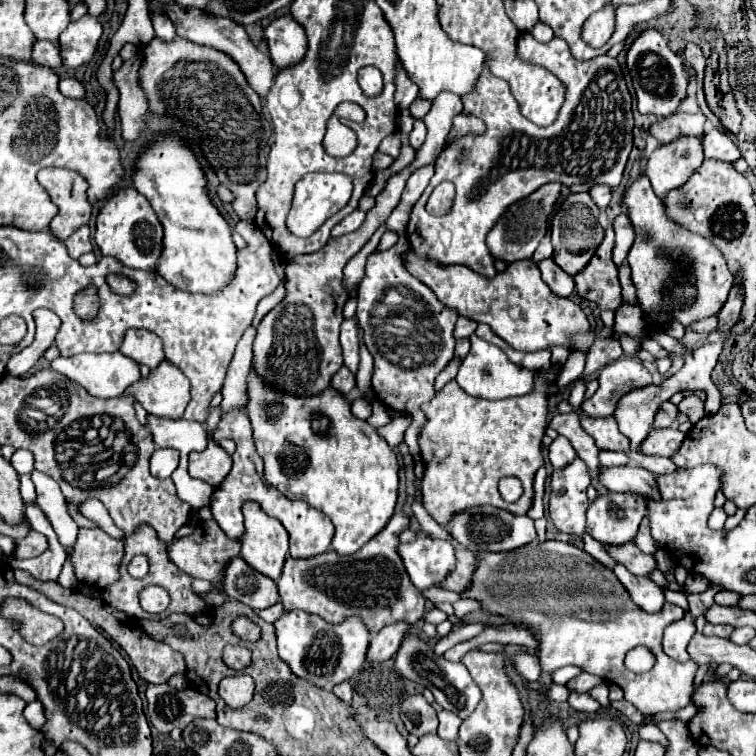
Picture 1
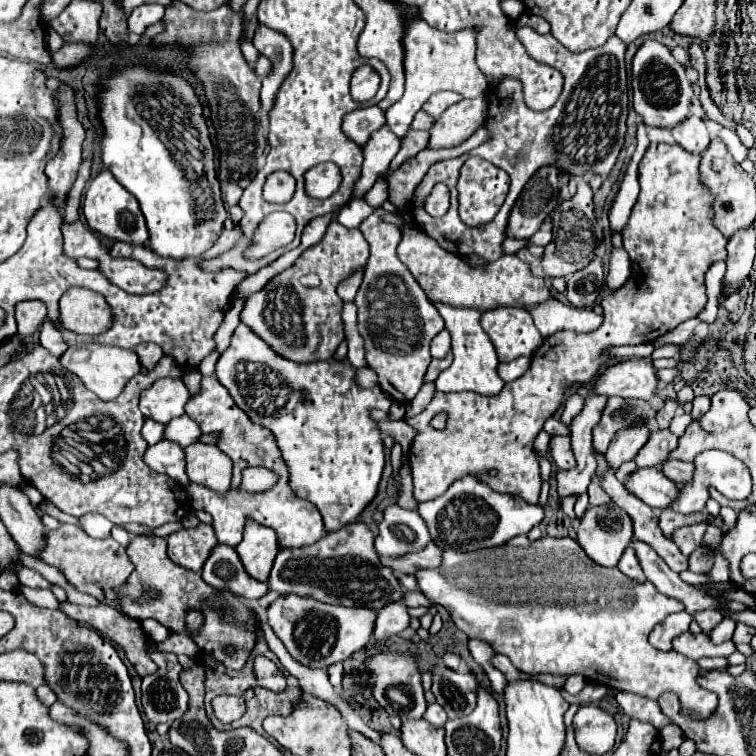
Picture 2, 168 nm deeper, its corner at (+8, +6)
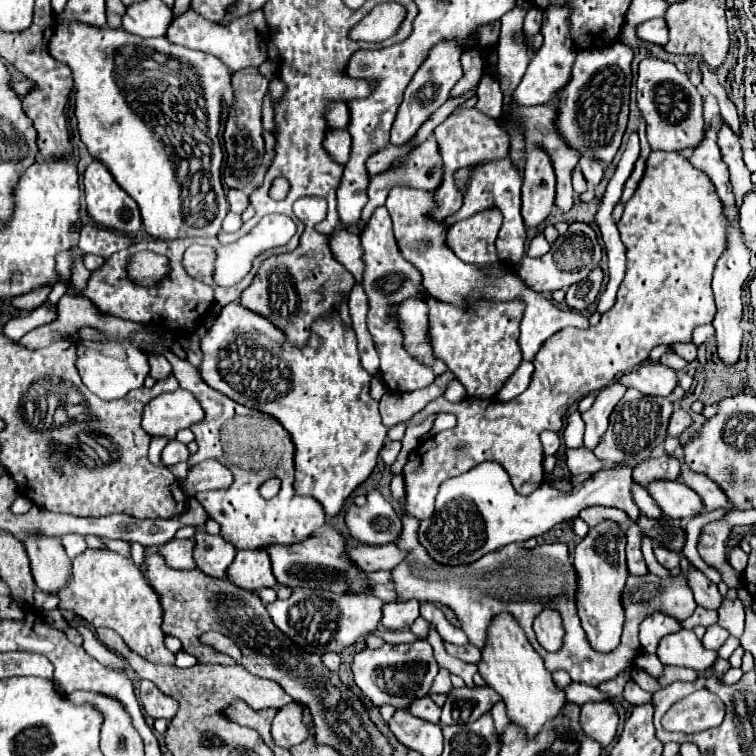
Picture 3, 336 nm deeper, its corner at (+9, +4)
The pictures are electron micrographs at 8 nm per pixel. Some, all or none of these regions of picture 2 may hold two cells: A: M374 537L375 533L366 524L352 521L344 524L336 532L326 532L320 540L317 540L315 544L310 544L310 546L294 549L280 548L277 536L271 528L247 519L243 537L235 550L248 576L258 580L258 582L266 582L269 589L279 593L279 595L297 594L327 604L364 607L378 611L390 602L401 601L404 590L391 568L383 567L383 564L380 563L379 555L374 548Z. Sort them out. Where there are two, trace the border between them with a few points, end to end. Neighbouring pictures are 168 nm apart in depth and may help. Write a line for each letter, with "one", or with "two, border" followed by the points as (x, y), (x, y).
A: two, border (280, 548), (273, 558), (266, 582)

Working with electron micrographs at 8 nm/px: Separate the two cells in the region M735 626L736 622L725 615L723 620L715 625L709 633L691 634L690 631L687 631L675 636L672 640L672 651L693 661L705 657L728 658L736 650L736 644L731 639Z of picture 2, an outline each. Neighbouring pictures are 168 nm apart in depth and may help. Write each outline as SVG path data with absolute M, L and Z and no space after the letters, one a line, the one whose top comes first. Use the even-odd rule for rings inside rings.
M725 615L719 624L715 625L708 635L713 644L721 644L723 642L732 641L733 631L735 631L736 622L730 620Z
M690 631L675 636L672 640L672 651L678 652L688 659L698 661L700 658L724 657L728 658L735 652L736 644L732 641L713 644L708 633L691 634Z

